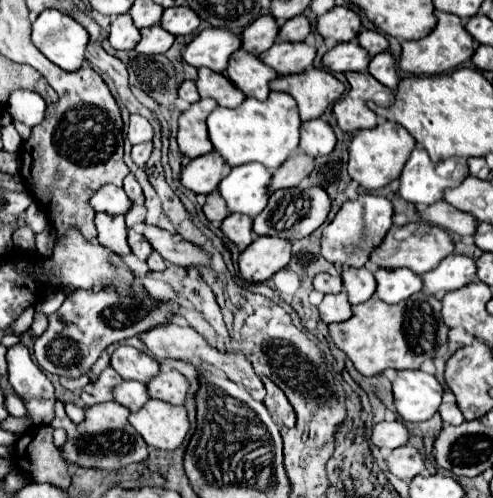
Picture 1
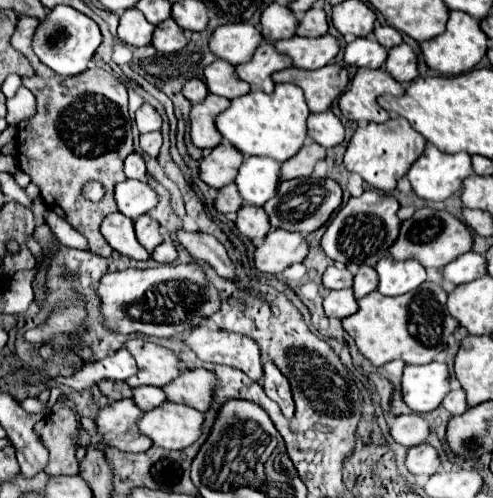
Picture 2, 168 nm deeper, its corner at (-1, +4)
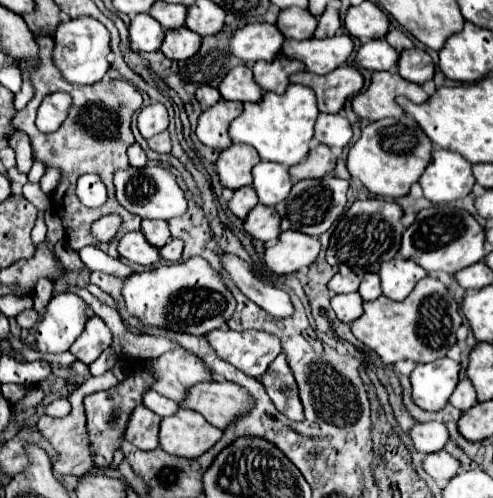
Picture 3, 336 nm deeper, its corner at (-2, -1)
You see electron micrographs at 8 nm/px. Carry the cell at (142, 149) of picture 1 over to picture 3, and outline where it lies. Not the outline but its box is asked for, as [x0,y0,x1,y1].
[147,131,171,153]

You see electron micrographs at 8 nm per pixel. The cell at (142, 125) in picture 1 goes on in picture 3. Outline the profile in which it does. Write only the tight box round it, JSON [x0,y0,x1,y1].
[137,103,169,139]

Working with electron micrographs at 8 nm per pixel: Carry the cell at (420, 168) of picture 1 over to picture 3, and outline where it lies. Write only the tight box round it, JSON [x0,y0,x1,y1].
[419,149,475,203]

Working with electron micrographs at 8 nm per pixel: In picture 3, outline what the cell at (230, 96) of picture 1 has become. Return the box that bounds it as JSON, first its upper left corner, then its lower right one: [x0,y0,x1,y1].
[219,65,263,101]

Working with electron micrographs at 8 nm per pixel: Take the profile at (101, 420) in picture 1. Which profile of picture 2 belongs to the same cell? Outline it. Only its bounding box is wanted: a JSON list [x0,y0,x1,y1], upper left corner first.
[96,400,152,452]

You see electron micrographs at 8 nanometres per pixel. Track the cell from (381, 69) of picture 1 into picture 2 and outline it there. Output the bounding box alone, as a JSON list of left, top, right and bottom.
[384,44,418,84]

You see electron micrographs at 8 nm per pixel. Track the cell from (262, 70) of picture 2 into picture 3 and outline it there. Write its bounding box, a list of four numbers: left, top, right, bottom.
[253,55,305,93]

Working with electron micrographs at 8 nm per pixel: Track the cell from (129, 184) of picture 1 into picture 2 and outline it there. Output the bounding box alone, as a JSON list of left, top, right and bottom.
[124,154,146,180]

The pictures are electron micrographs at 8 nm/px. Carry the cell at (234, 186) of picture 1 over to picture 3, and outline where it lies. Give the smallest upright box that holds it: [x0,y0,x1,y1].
[253,161,293,205]

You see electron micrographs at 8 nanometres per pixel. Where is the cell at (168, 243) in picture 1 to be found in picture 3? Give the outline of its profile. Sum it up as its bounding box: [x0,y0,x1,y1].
[223,255,295,317]

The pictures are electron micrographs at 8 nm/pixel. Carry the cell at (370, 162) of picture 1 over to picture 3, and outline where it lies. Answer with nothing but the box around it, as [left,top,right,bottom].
[347,115,433,197]

